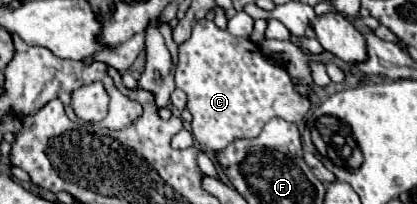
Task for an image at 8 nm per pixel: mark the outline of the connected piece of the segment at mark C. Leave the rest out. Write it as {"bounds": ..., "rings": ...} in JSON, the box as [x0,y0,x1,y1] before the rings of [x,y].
{"bounds":[175,20,311,154],"rings":[[[199,20],[191,38],[179,46],[175,84],[187,94],[187,108],[193,114],[191,132],[209,154],[217,154],[237,138],[255,138],[271,118],[297,124],[311,106],[309,98],[295,94],[287,70],[263,58],[255,42],[231,36],[209,20]]]}

